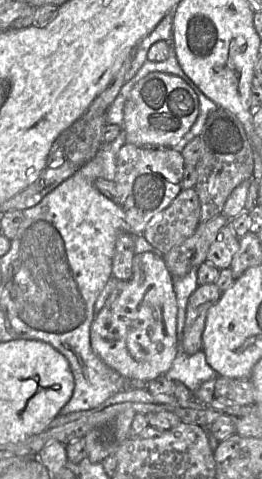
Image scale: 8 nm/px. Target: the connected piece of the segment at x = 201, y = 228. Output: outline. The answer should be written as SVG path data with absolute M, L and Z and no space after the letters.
M222 213L199 224L192 236L162 255L173 277L173 282L207 261L210 246L217 239L220 229L230 225L229 221L230 219Z

